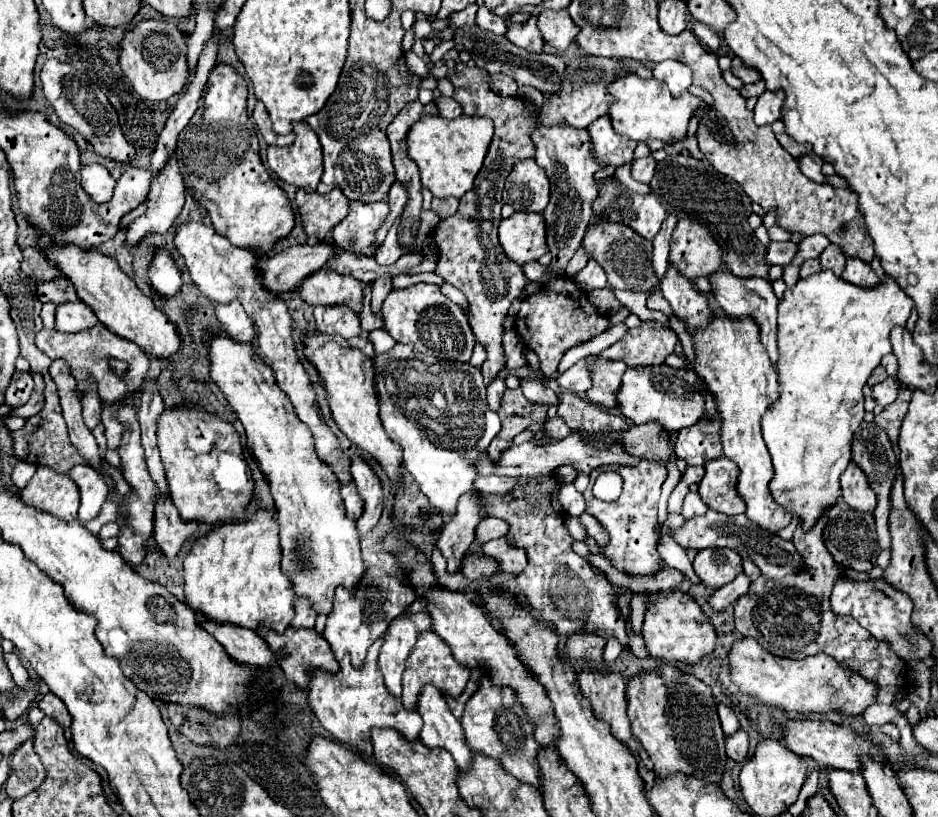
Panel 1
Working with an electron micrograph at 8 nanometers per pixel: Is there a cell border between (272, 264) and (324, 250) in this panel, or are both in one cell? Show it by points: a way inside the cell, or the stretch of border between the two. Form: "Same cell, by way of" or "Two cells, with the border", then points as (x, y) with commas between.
Same cell, by way of (302, 260)

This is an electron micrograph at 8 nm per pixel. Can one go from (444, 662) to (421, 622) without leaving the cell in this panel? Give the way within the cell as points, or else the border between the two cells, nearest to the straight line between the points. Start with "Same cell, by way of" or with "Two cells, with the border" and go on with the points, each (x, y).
Two cells, with the border (401, 698), (403, 691), (402, 677), (407, 669), (408, 659), (411, 657), (416, 643), (419, 641), (420, 633), (433, 630)

